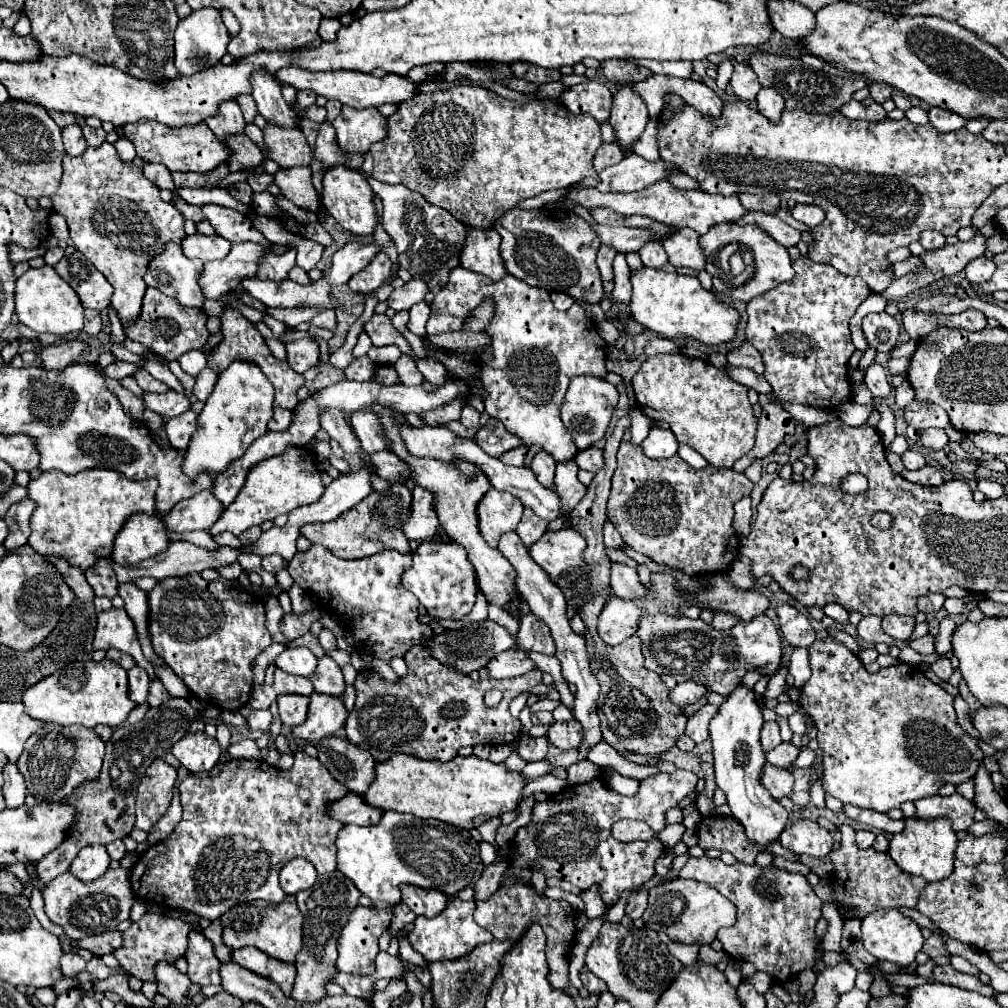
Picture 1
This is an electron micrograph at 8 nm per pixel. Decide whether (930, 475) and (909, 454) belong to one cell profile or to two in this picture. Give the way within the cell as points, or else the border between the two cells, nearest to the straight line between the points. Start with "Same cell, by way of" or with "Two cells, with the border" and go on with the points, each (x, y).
Two cells, with the border (905, 468), (909, 470), (921, 469), (922, 467), (924, 467), (924, 465), (927, 465), (929, 462)

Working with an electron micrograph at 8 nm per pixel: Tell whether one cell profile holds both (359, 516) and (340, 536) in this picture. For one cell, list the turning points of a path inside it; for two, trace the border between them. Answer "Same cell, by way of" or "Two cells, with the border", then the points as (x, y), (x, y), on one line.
Same cell, by way of (352, 527)

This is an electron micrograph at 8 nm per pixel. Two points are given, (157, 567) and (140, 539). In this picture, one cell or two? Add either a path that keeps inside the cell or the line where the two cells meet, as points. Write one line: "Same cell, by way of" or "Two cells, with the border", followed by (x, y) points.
Two cells, with the border (110, 560), (114, 560), (120, 565), (137, 565), (163, 553), (171, 543)

